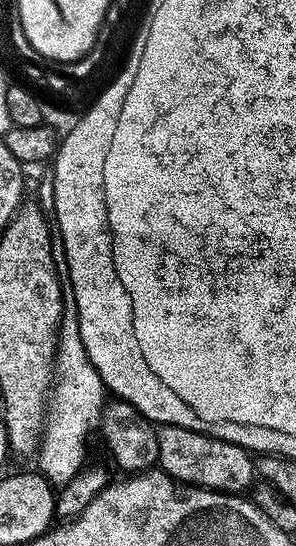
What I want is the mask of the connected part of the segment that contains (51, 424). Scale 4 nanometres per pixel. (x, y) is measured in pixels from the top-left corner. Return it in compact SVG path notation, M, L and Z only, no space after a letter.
M66 303L65 313L61 316L61 335L57 338L57 366L51 407L47 413L41 447L35 454L36 467L49 484L65 485L75 478L75 474L79 474L81 468L86 467L85 443L106 412L105 396L107 389L103 378L91 362L87 346L83 346L83 338L79 334L76 303Z

